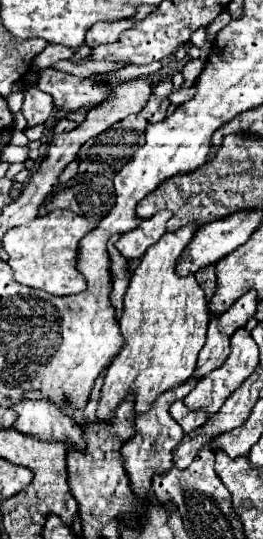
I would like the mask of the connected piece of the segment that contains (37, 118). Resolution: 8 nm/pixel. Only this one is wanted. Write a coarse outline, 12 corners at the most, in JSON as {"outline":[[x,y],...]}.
{"outline":[[24,88],[22,114],[28,126],[44,124],[54,110],[48,94]]}

